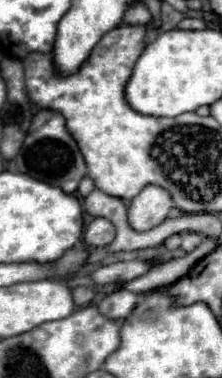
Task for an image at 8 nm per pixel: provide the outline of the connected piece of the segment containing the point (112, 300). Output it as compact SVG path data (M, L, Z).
M117 290L101 300L99 312L109 320L123 320L135 308L135 302L137 302L137 294L129 290Z

